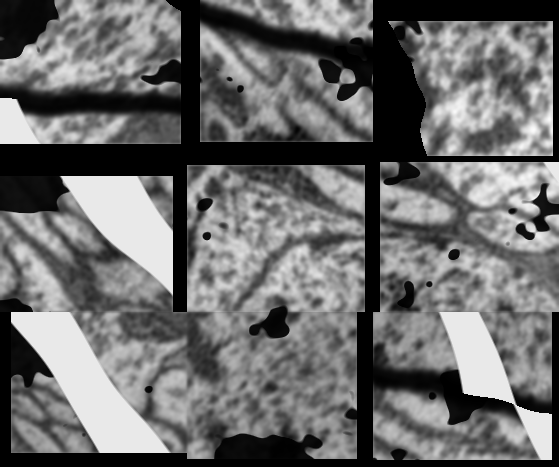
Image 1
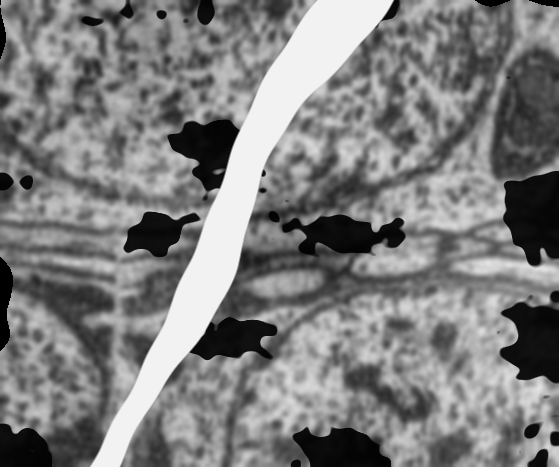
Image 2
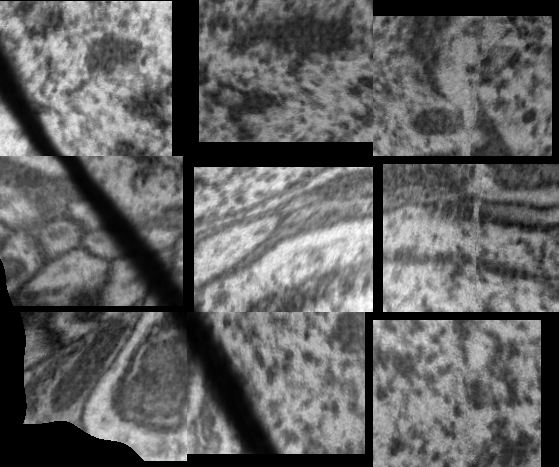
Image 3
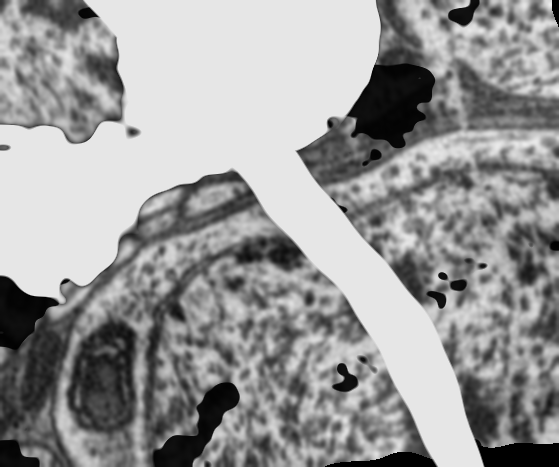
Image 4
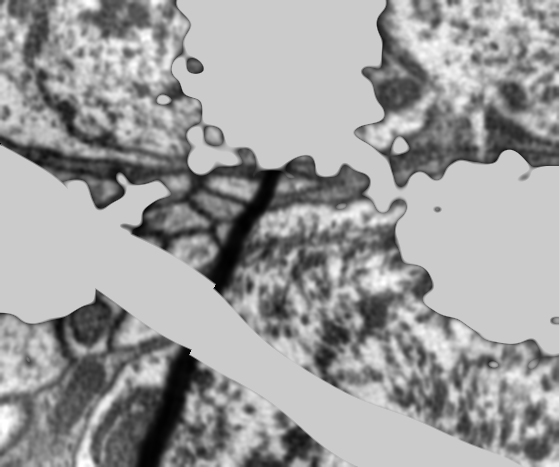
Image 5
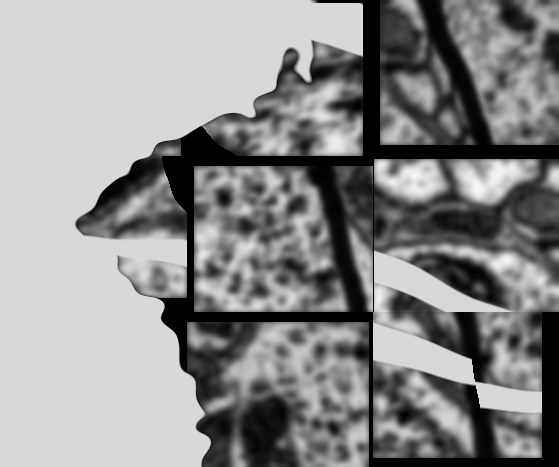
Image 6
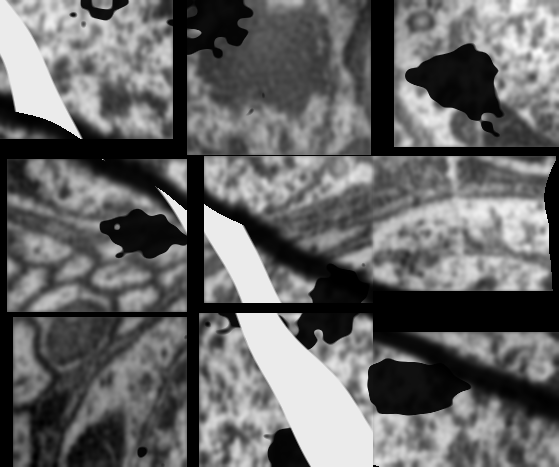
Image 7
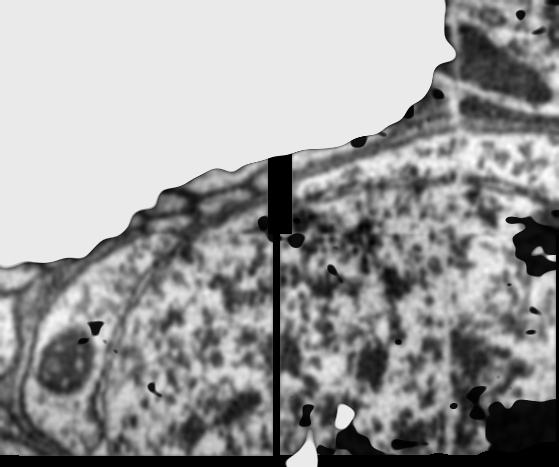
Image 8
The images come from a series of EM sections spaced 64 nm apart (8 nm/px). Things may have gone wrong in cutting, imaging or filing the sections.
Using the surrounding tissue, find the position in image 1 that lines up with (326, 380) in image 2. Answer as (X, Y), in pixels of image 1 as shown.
(358, 300)

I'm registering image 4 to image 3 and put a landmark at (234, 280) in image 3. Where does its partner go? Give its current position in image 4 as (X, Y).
(211, 227)

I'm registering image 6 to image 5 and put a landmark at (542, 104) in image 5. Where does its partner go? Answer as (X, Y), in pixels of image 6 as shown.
(272, 452)

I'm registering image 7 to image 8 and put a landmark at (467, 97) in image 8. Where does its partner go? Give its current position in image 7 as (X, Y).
(465, 162)

